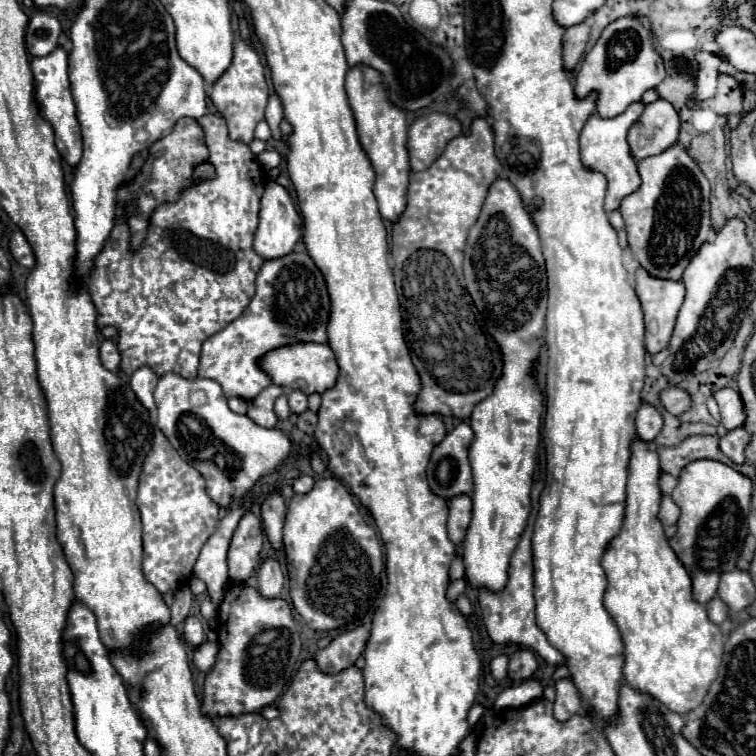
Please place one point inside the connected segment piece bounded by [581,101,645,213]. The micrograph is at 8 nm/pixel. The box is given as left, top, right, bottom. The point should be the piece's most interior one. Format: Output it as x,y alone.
604,147

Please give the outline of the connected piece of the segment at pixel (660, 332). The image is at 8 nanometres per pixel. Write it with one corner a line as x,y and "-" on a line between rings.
639,267
635,291
641,301
643,315
645,315
645,347
651,355
655,355
669,345
671,333
675,329
677,313
679,313
683,299
685,299
685,285
681,281
673,281
673,279
659,279
659,277
647,273
643,267

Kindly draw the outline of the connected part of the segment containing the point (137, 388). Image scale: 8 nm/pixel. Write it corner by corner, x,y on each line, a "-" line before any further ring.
141,367
139,371
135,371
131,375
131,389
135,391
141,405
151,413
155,413
155,409
157,409
155,399
153,399
153,391
157,387
157,381
159,381
159,377
149,367

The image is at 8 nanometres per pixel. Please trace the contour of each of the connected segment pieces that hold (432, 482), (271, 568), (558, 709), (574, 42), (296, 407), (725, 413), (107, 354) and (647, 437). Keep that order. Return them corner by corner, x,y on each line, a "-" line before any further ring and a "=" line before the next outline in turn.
459,423
445,439
433,449
427,467
427,481
435,495
451,499
461,493
473,491
473,471
469,465
469,445
473,429
467,423
=
267,557
257,571
257,585
265,597
279,597
285,585
285,571
277,557
=
559,679
555,683
555,691
557,691
557,697
555,697
555,719
567,721
573,715
581,713
583,699
581,699
577,687
571,681
=
577,23
573,27
565,29
563,35
563,61
565,61
565,69
573,69
577,65
577,61
581,59
587,39
589,39
589,25
587,23
=
291,391
289,395
287,395
287,399
289,399
289,409
291,409
291,413
303,413
305,409
307,409
307,395
305,393
301,393
301,391
=
723,387
723,389
715,391
715,401
721,411
721,424
727,432
744,425
745,409
739,391
735,391
731,387
=
109,339
101,341
101,347
99,347
99,353
101,353
101,363
105,369
109,371
117,371
119,369
119,351
117,351
117,345
=
641,403
639,411
637,411
637,435
643,441
653,441
663,429
663,417
661,413
649,405
649,403

